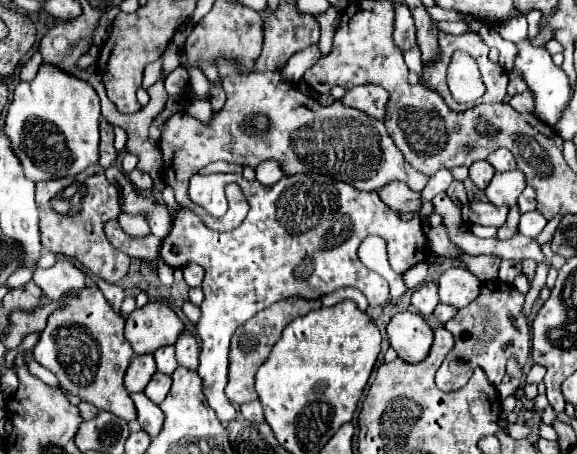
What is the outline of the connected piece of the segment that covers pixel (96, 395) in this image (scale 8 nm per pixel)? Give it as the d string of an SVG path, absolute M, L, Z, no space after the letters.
M97 287L79 289L67 297L63 307L49 315L47 327L33 347L33 359L57 375L65 391L79 395L101 411L131 421L135 419L135 407L123 385L123 377L135 353L123 337L123 327L125 317L111 313L111 307Z

